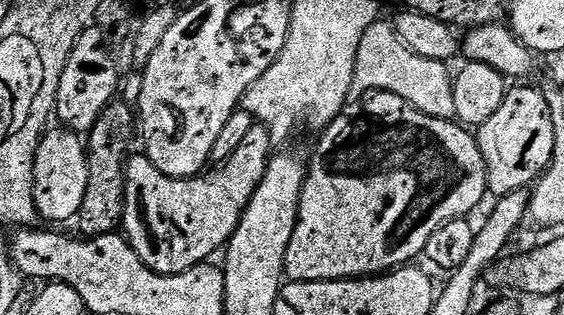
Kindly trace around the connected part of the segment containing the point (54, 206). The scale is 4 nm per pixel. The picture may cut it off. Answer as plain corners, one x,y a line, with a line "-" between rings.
50,129
42,137
37,149
33,173
33,199
37,205
37,213
42,219
72,223
83,204
83,196
87,193
89,155
86,143
72,130
56,129

